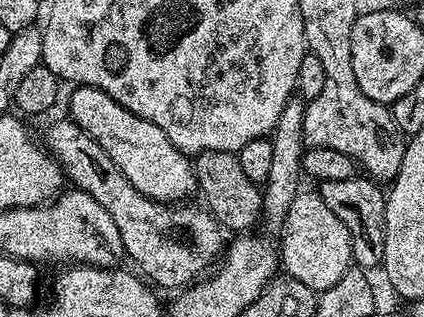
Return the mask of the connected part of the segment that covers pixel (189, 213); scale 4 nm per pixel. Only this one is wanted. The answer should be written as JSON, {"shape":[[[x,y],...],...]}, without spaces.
{"shape":[[[68,117],[55,120],[46,129],[43,143],[49,154],[57,160],[57,164],[71,180],[72,186],[76,190],[86,191],[88,195],[95,197],[95,201],[99,201],[99,205],[103,205],[103,209],[107,209],[107,213],[111,213],[111,221],[115,221],[115,225],[119,229],[119,237],[123,237],[126,256],[130,260],[133,258],[137,262],[136,270],[150,280],[153,278],[152,282],[158,288],[184,289],[189,284],[196,283],[218,262],[223,251],[223,242],[221,243],[223,231],[217,220],[209,214],[204,206],[185,207],[189,205],[156,203],[151,197],[139,193],[139,189],[135,189],[135,185],[131,185],[131,181],[127,181],[127,177],[123,177],[123,173],[119,173],[115,161],[111,161],[111,157],[107,157],[107,153],[103,153],[101,146],[78,123]]]}

